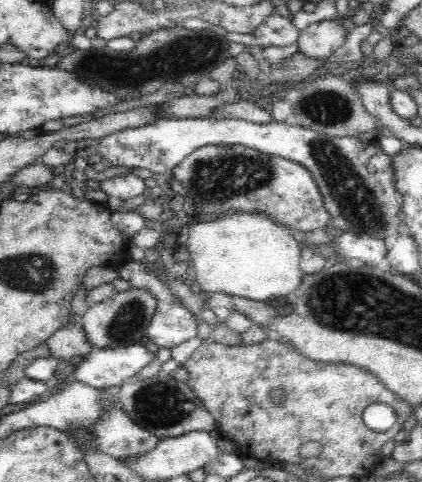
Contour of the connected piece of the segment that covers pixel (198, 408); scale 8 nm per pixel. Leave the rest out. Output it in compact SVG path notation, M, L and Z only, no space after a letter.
M159 374L142 380L127 381L117 392L120 408L143 429L159 439L174 438L194 431L213 433L215 418L203 406L203 400L195 396L186 381L175 380L170 375Z

